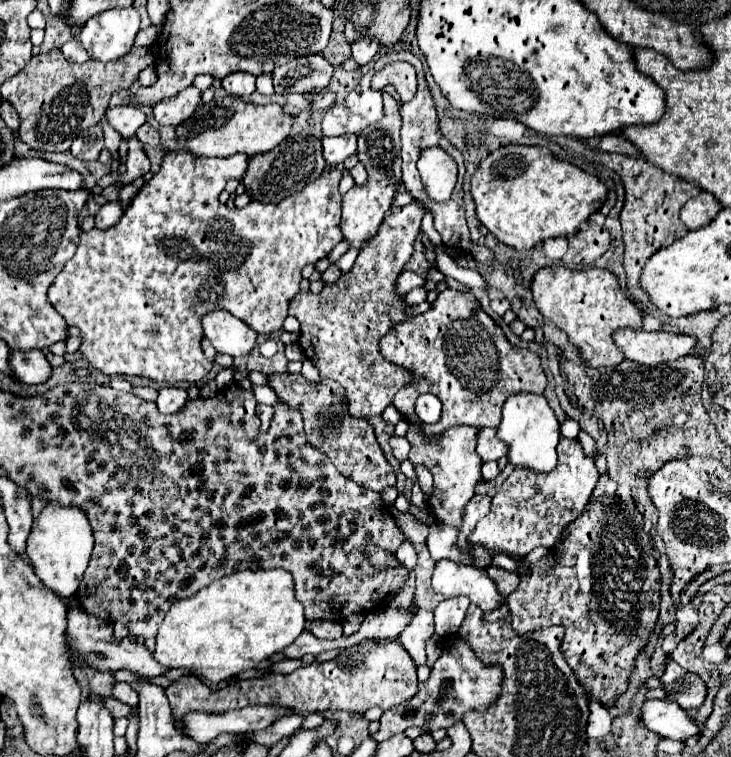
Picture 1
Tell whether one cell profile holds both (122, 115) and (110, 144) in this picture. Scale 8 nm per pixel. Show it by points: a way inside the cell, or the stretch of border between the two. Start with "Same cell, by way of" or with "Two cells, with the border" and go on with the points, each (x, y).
Two cells, with the border (105, 117), (109, 124), (121, 134), (122, 139), (121, 145), (118, 148), (118, 155), (122, 160)

